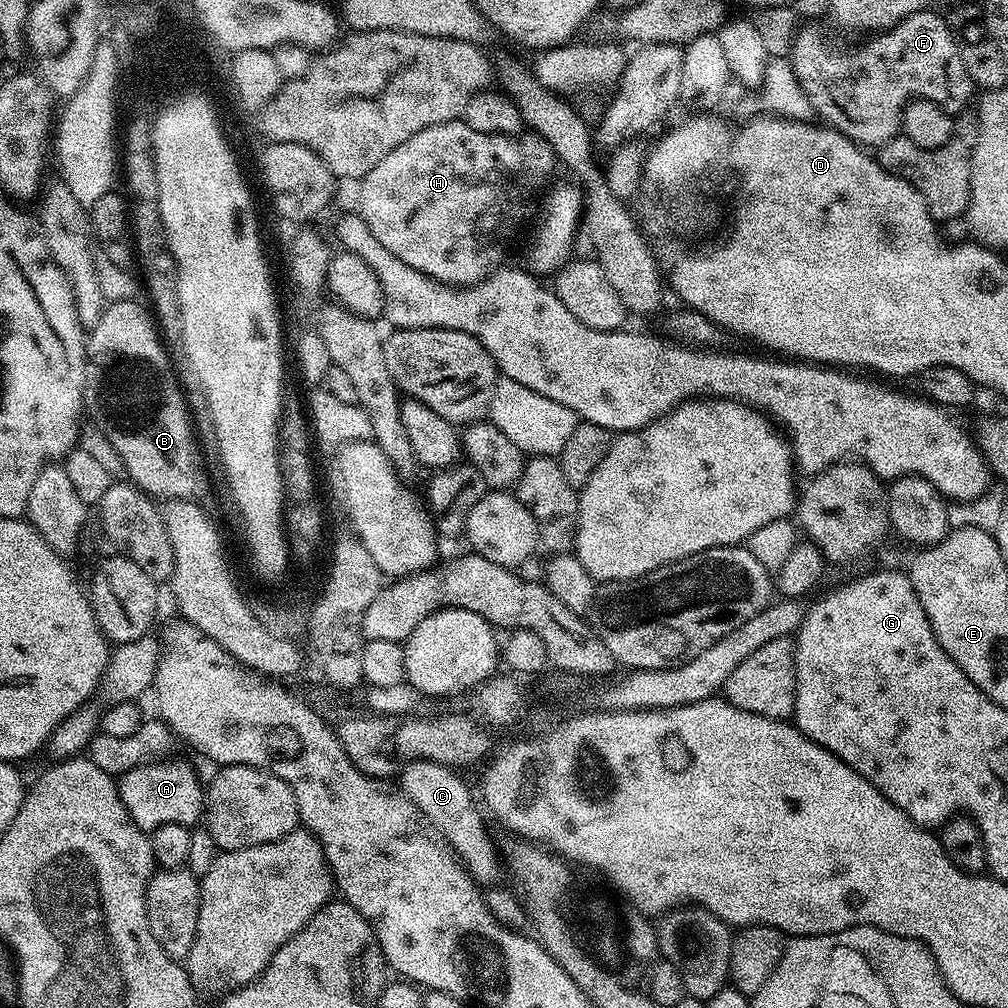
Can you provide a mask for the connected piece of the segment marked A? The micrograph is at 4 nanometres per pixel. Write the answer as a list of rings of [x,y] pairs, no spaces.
[[[172,758],[163,762],[140,764],[119,777],[120,797],[130,818],[143,832],[151,834],[158,826],[167,824],[195,825],[195,820],[205,815],[206,788],[188,764],[175,764]]]

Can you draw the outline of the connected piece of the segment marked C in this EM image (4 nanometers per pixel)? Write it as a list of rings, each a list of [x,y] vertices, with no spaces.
[[[415,760],[414,763],[405,764],[399,769],[399,776],[400,791],[408,796],[410,802],[414,802],[420,813],[432,823],[432,827],[456,853],[456,857],[471,874],[472,879],[481,886],[499,885],[500,872],[502,876],[502,856],[498,851],[498,844],[492,841],[491,834],[484,829],[485,813],[477,797],[476,800],[472,797],[471,790],[460,778],[461,773],[438,762]]]

